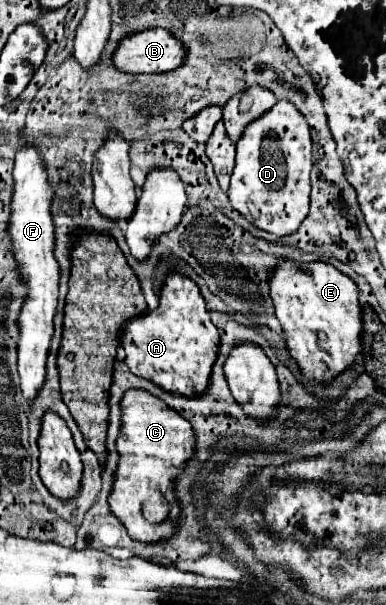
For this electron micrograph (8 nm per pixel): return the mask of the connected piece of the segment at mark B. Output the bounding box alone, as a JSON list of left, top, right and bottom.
[114,28,186,74]

